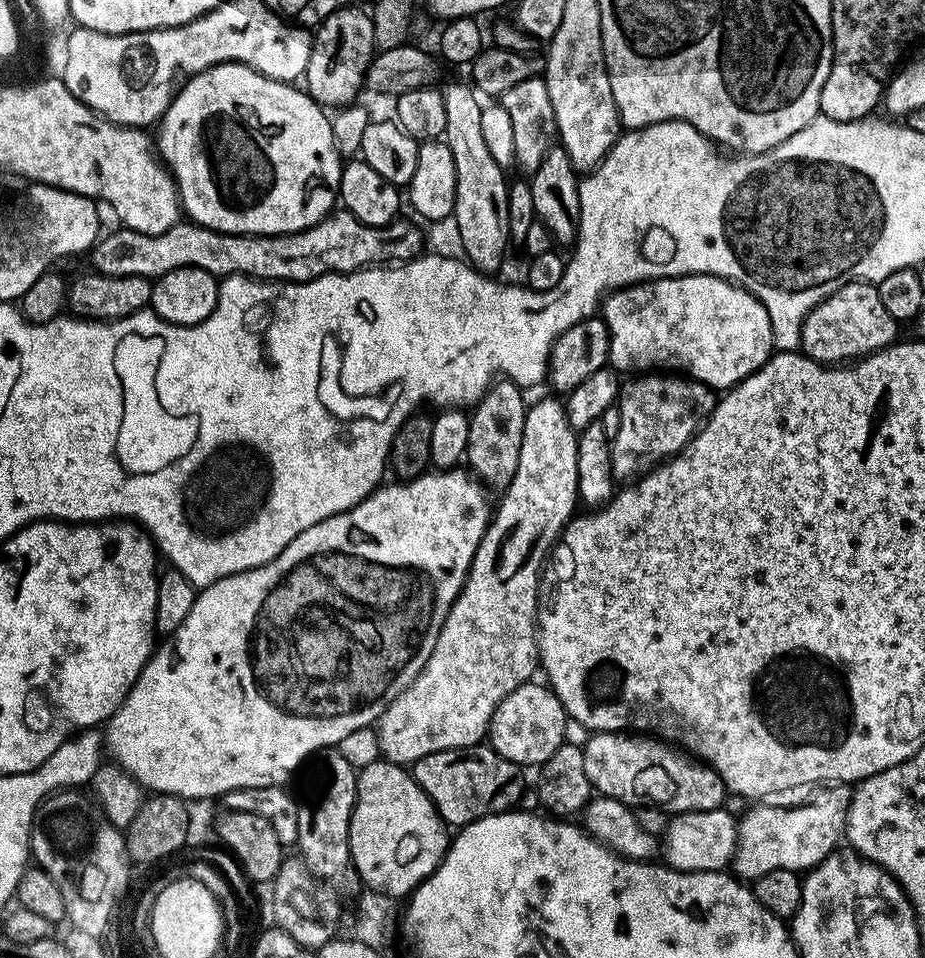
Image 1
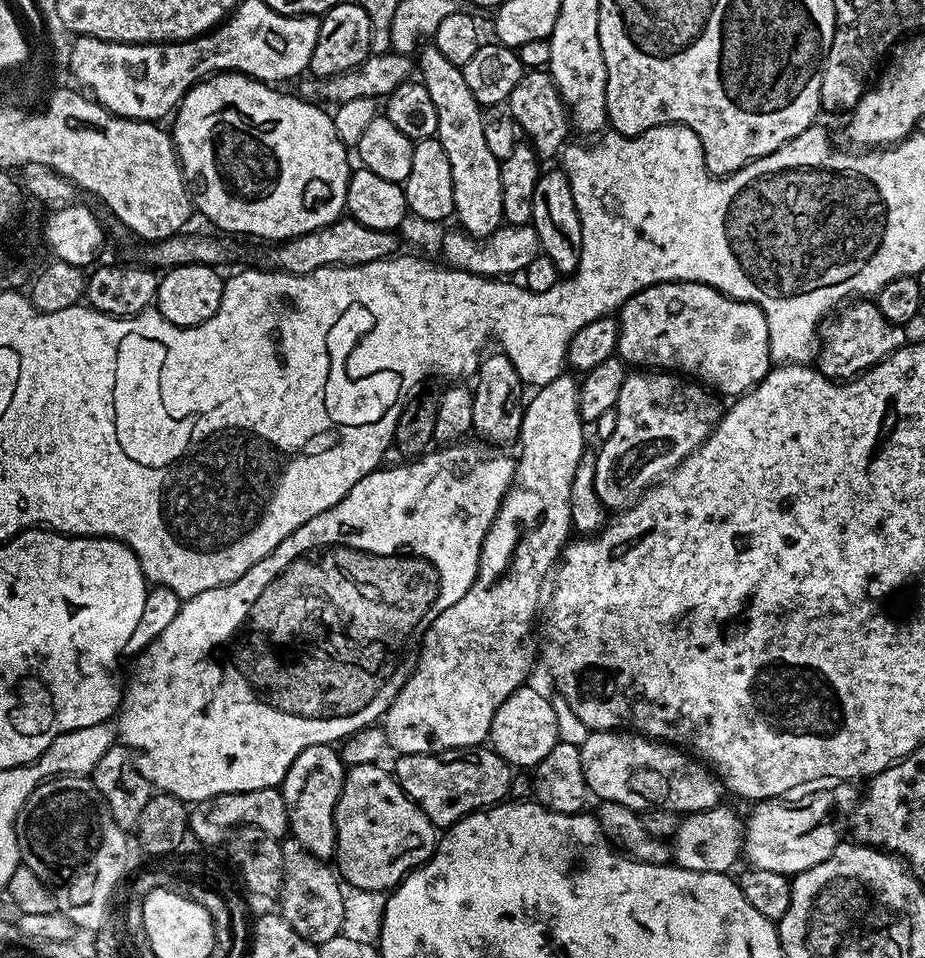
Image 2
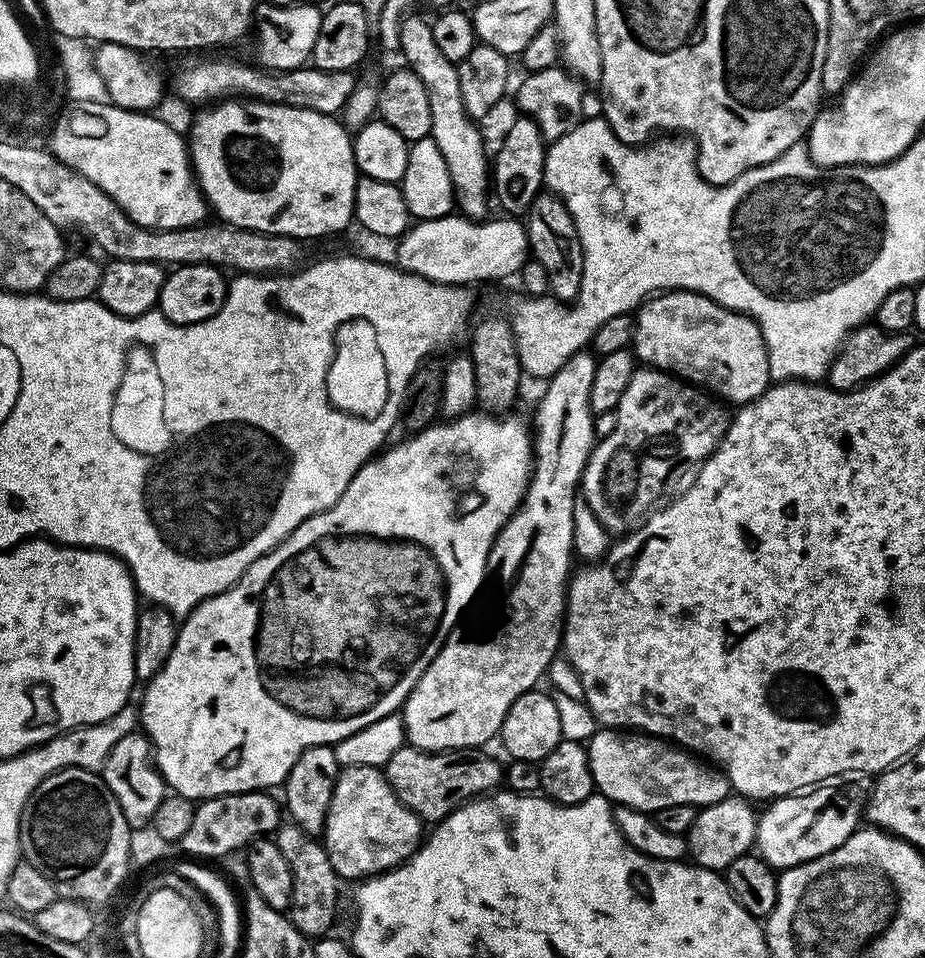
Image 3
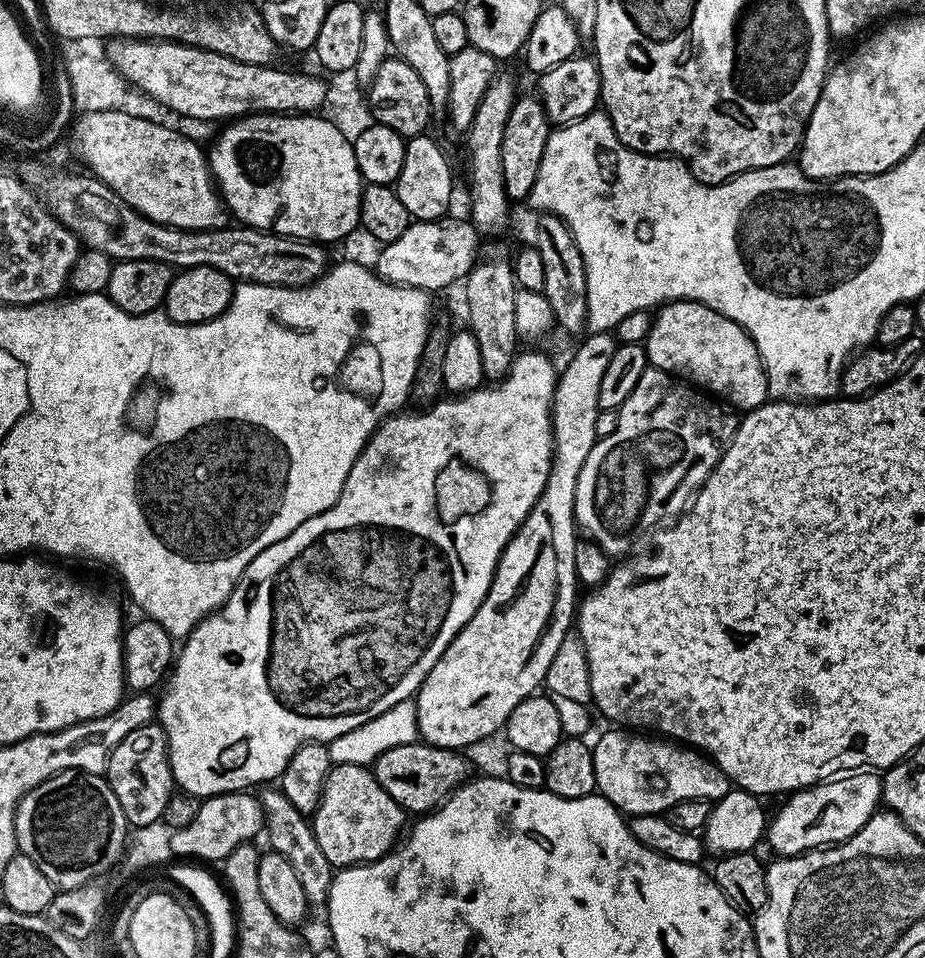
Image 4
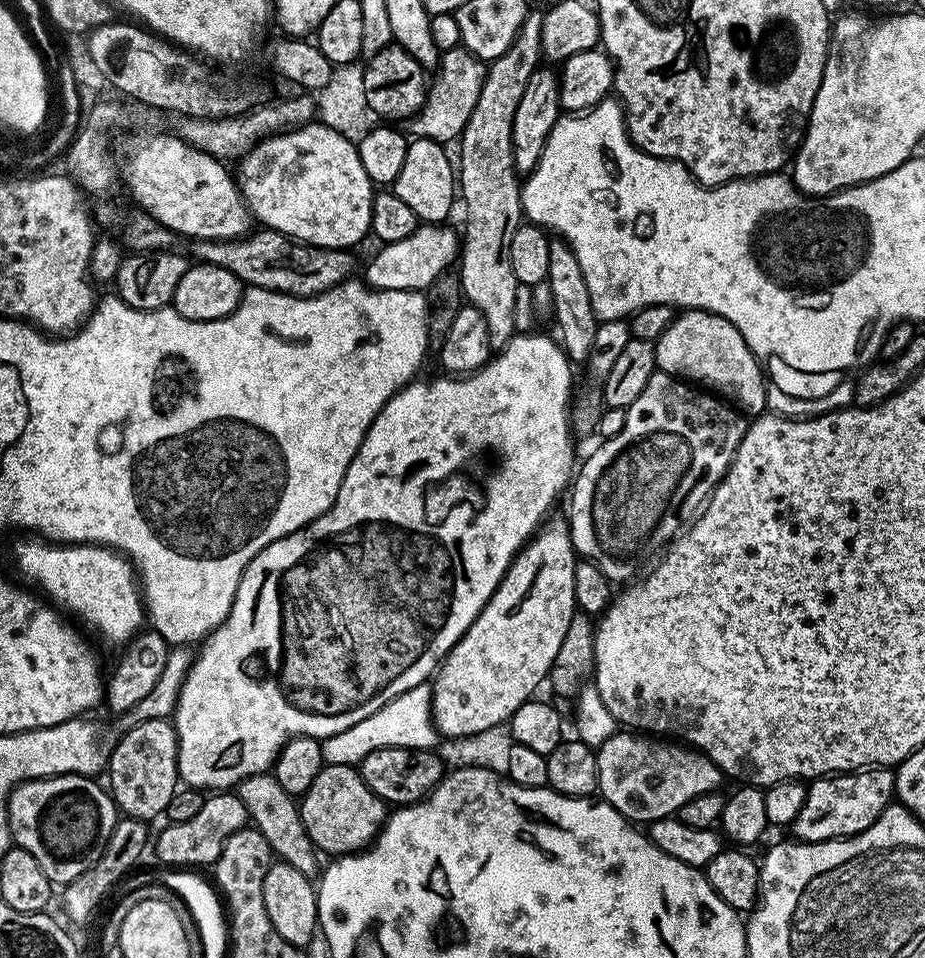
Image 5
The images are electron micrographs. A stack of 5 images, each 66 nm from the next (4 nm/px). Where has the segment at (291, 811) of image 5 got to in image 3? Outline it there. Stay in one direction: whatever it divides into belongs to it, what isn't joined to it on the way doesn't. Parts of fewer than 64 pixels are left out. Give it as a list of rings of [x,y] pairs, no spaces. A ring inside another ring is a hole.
[[[291,822],[281,823],[274,833],[278,850],[286,854],[294,878],[292,904],[286,913],[292,924],[301,934],[309,938],[320,938],[332,928],[336,920],[336,903],[340,900],[342,881],[337,876],[323,843],[313,833],[302,830],[302,826]]]

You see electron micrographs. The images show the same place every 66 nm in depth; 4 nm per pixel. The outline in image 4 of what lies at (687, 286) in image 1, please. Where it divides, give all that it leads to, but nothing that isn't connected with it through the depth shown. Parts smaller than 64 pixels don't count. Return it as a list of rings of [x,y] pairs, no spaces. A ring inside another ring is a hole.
[[[670,300],[659,305],[643,345],[651,367],[669,372],[741,413],[760,408],[769,399],[768,372],[748,331],[702,302]]]

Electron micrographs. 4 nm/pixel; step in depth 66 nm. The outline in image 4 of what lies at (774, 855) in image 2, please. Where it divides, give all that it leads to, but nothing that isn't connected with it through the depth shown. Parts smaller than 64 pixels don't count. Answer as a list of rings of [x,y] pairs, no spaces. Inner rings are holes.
[[[852,770],[839,778],[829,778],[810,788],[799,789],[787,797],[788,800],[776,812],[776,817],[771,817],[766,828],[766,844],[776,851],[777,857],[797,856],[803,852],[811,852],[813,848],[826,848],[833,844],[841,844],[849,840],[881,807],[884,795],[884,781],[881,773],[876,770]]]

